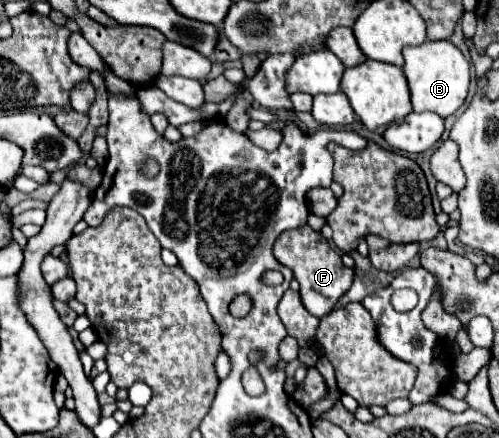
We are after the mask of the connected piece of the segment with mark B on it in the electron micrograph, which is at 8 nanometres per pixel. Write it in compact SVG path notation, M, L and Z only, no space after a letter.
M426 41L420 47L404 47L404 75L412 95L412 107L416 113L432 111L442 119L452 115L466 99L470 85L470 67L458 47L450 41Z

